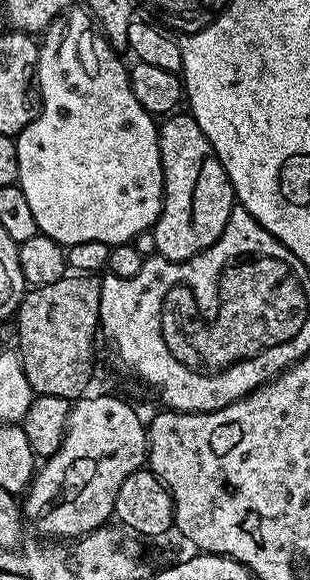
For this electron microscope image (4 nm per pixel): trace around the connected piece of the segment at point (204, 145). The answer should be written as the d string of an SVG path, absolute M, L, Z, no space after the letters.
M189 113L171 114L161 120L158 128L158 144L160 145L160 161L162 162L162 212L152 228L154 235L153 250L174 263L183 263L186 259L196 257L204 249L208 249L224 233L224 225L228 225L228 217L236 205L234 187L230 183L221 161L210 148L204 129Z

